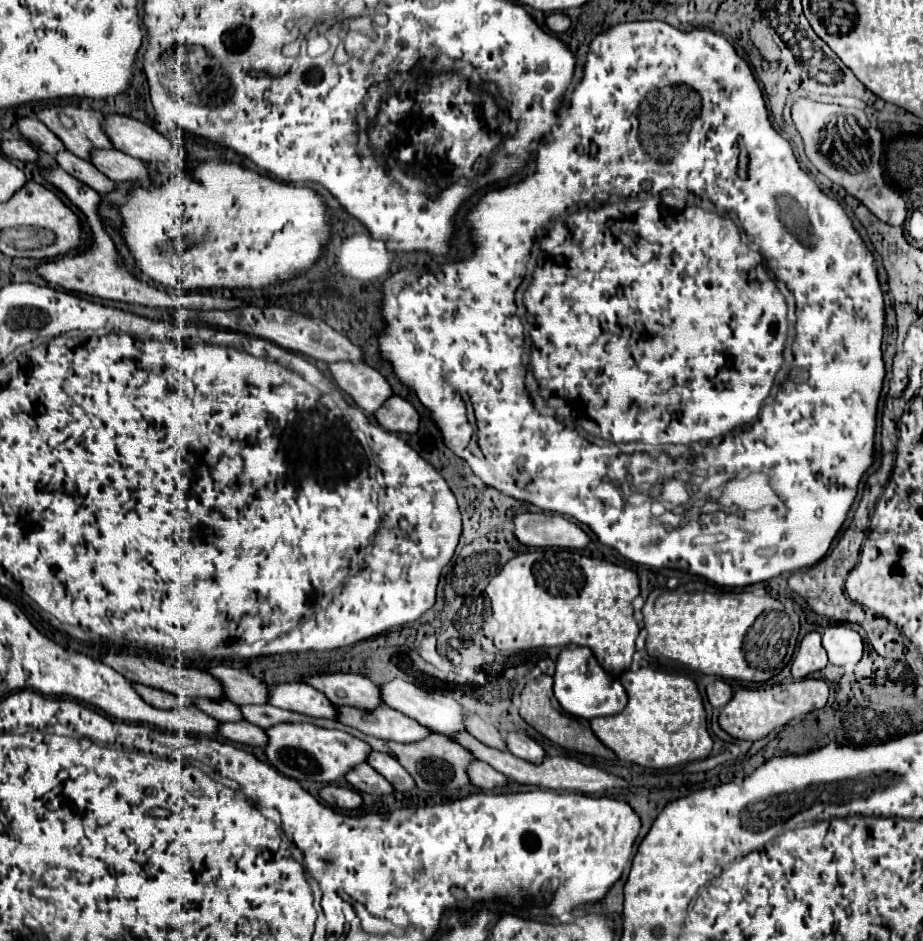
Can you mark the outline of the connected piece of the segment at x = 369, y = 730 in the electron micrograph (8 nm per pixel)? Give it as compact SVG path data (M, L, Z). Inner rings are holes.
M336 704L334 708L336 708L338 722L352 726L374 738L394 740L394 742L416 742L430 734L428 728L424 728L422 724L416 724L416 720L388 706L378 706L374 710L360 710L360 708Z

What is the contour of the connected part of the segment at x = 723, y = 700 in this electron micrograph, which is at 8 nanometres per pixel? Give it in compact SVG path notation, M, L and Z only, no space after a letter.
M714 680L712 684L706 686L706 696L708 696L708 702L712 704L712 708L722 708L730 702L732 698L732 688L724 682L724 680Z

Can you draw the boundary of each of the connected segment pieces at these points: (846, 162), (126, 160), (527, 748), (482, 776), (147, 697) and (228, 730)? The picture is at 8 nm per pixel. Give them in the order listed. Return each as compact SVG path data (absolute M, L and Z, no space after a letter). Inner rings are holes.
M798 98L792 106L792 120L802 136L808 160L832 182L840 184L846 192L856 196L864 206L868 206L882 222L890 226L902 226L906 220L906 202L894 188L884 184L880 156L882 156L882 134L874 128L866 114L858 108L844 108L838 104L812 102L808 98ZM824 138L832 142L830 152L822 152Z
M92 150L90 162L110 180L114 182L130 182L130 180L144 180L152 178L152 172L136 158L120 152L120 150Z
M508 732L504 742L506 742L506 748L508 748L510 754L524 758L524 760L532 760L534 764L538 764L546 756L542 746L536 744L532 738L528 738L522 732Z
M474 760L470 762L468 766L468 778L474 786L478 788L484 788L484 790L492 790L492 788L502 788L508 778L500 772L496 772L490 764L486 762L480 762L480 760Z
M132 684L132 688L140 694L140 698L144 702L148 702L150 706L156 706L156 708L166 708L166 710L172 710L180 704L180 698L178 696L172 696L170 692L164 692L164 690L156 690L156 688L150 688L150 686L144 686L144 684Z
M246 720L220 722L218 724L218 734L226 740L240 742L240 744L250 744L250 746L264 746L266 738L268 738L268 736L264 736L264 730L260 730L258 726L254 726Z

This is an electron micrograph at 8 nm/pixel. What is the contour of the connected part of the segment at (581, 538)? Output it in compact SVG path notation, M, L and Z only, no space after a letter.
M524 512L514 518L514 536L520 544L536 548L584 548L588 536L560 514Z

